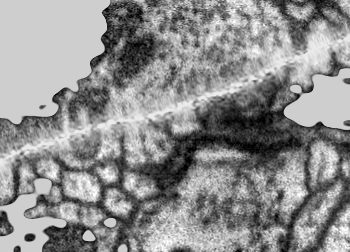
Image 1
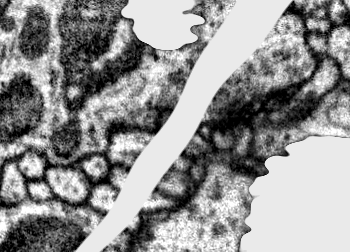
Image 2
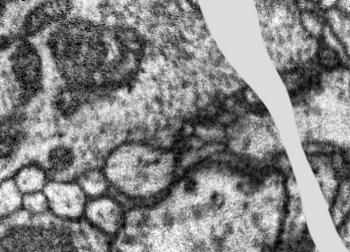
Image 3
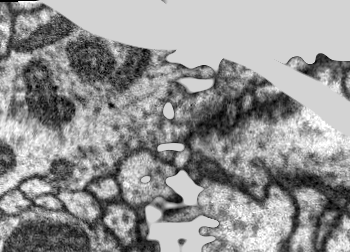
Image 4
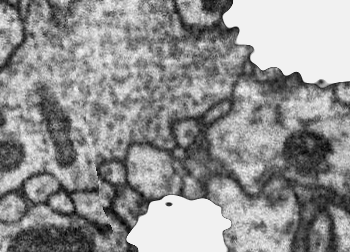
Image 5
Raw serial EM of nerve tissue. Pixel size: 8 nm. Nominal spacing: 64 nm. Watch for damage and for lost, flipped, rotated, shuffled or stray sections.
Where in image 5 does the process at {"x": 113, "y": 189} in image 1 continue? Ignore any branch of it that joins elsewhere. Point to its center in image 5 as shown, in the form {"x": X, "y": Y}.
{"x": 129, "y": 206}

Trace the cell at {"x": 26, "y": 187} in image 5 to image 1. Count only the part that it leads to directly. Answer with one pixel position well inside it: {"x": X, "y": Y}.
{"x": 49, "y": 170}

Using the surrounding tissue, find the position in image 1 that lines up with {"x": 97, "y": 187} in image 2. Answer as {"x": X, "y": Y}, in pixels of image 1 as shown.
{"x": 113, "y": 192}

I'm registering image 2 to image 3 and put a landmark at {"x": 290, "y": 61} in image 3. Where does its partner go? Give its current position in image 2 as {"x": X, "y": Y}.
{"x": 289, "y": 78}

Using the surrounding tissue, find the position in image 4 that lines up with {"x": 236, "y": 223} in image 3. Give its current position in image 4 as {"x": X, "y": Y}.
{"x": 253, "y": 219}

